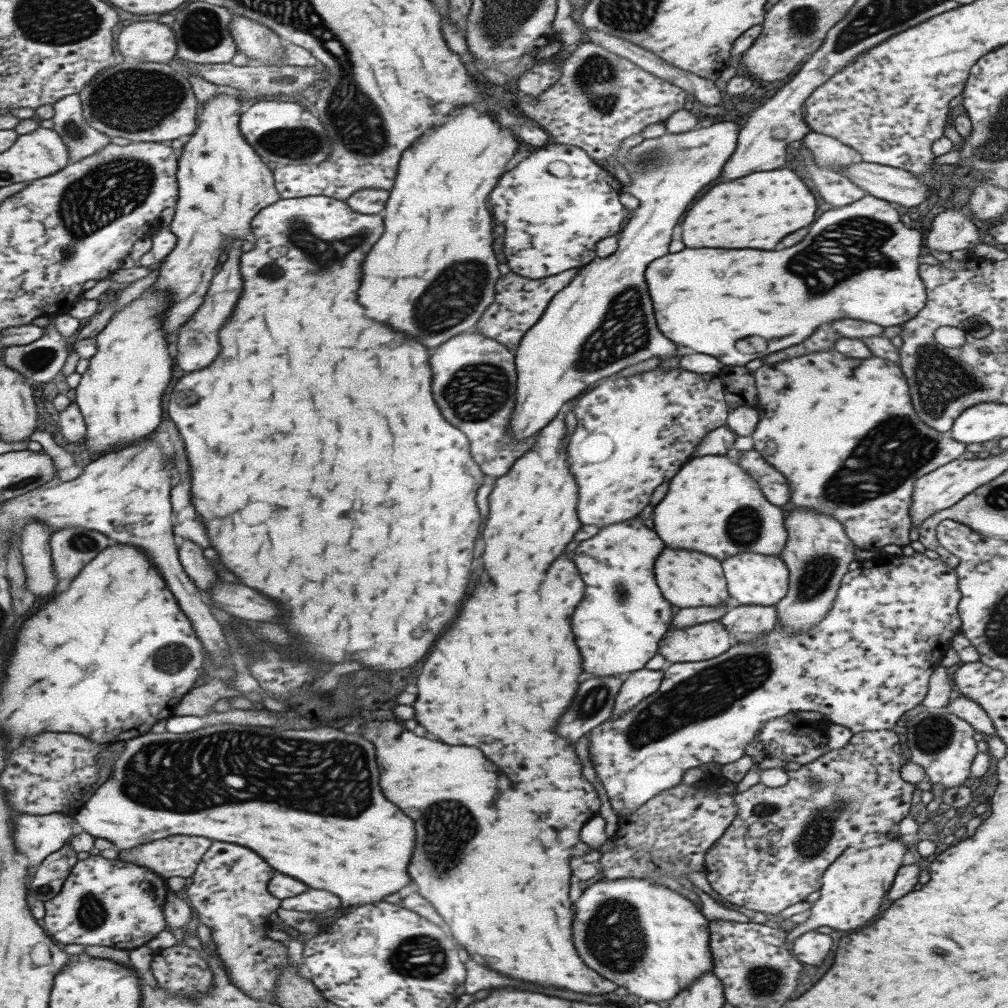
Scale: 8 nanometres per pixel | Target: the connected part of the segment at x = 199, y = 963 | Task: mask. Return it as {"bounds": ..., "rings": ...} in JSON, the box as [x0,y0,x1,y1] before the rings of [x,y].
{"bounds":[149,944,213,996],"rings":[[[183,944],[157,950],[149,970],[157,986],[167,988],[171,994],[197,996],[199,992],[207,992],[213,982],[207,960]]]}

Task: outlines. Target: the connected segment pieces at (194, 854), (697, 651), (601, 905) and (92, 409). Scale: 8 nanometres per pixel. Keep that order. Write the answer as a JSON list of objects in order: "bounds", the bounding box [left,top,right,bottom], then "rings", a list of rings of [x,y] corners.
[{"bounds":[119,836,213,880],"rings":[[[169,836],[169,838],[145,842],[139,848],[121,854],[119,858],[149,868],[151,872],[163,876],[165,880],[171,876],[181,876],[187,880],[193,876],[199,860],[203,858],[203,854],[211,844],[213,840],[201,836],[189,836],[189,838]]]},{"bounds":[659,622,733,664],"rings":[[[705,622],[689,630],[675,630],[665,634],[663,646],[659,644],[659,654],[669,664],[689,664],[705,662],[725,654],[733,646],[731,634],[721,628],[721,624]]]},{"bounds":[573,880,715,1004],"rings":[[[613,880],[613,882],[597,882],[583,890],[575,906],[573,916],[573,946],[579,958],[595,970],[599,976],[611,980],[619,992],[631,994],[645,1004],[659,1004],[665,1000],[673,1000],[681,990],[693,984],[699,976],[711,972],[715,966],[711,962],[709,946],[707,946],[707,918],[693,906],[691,896],[675,894],[665,886],[651,884],[649,880]]]},{"bounds":[71,292,171,456],"rings":[[[143,292],[137,300],[117,312],[95,336],[97,354],[89,358],[81,382],[71,390],[85,422],[85,450],[97,456],[117,444],[135,442],[151,434],[161,422],[161,396],[171,376],[167,342],[161,330],[167,298],[163,294]]]}]

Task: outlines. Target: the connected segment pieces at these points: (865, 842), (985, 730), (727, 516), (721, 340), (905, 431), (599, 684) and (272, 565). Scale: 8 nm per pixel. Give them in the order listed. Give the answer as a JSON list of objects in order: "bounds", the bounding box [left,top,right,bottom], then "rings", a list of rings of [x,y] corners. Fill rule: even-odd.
[{"bounds":[785,836,905,944],"rings":[[[877,836],[877,838],[863,838],[861,842],[855,842],[845,850],[827,870],[823,872],[821,878],[821,890],[819,890],[819,900],[811,906],[811,916],[803,924],[797,924],[791,932],[787,932],[785,944],[795,942],[801,934],[817,928],[817,926],[827,926],[831,930],[837,930],[841,934],[857,932],[859,928],[867,926],[867,922],[877,920],[879,916],[879,906],[887,900],[887,894],[893,886],[895,874],[901,868],[901,856],[905,854],[905,846],[889,836]]]},{"bounds":[945,696,997,738],"rings":[[[957,696],[955,700],[951,700],[949,706],[945,708],[945,712],[951,712],[951,714],[959,716],[961,720],[969,722],[975,728],[977,736],[979,734],[987,734],[989,738],[997,736],[997,730],[995,730],[991,718],[985,714],[985,710],[979,704],[975,704],[969,698],[965,698],[965,696]]]},{"bounds":[653,456,787,562],"rings":[[[703,456],[689,458],[681,470],[671,478],[669,490],[665,498],[653,510],[653,530],[663,540],[667,548],[673,550],[695,550],[699,554],[707,554],[719,562],[725,562],[737,554],[761,554],[767,558],[779,558],[785,550],[787,528],[783,510],[763,496],[761,488],[745,476],[739,464],[731,464],[725,456]]]},{"bounds":[645,196,927,368],"rings":[[[863,196],[861,200],[857,200],[849,206],[841,206],[837,210],[827,210],[827,212],[819,214],[819,218],[809,224],[809,232],[805,234],[805,238],[801,242],[793,244],[787,250],[709,250],[709,248],[705,248],[705,250],[687,250],[687,248],[683,248],[681,252],[665,254],[663,258],[657,258],[657,260],[649,262],[649,266],[645,268],[645,284],[647,284],[649,298],[653,302],[657,328],[665,338],[675,342],[677,346],[689,346],[691,350],[695,350],[699,354],[709,354],[709,356],[717,358],[723,366],[743,368],[749,360],[755,360],[755,358],[759,360],[759,358],[771,354],[771,352],[777,352],[777,350],[783,350],[785,346],[793,346],[793,344],[801,342],[823,322],[831,322],[831,320],[837,320],[837,318],[855,318],[855,320],[873,322],[875,326],[881,326],[881,328],[889,328],[889,326],[901,326],[903,322],[909,322],[911,318],[915,318],[927,302],[925,284],[919,280],[919,274],[917,274],[919,256],[921,256],[921,252],[925,252],[925,248],[921,246],[921,240],[923,238],[917,230],[905,228],[905,222],[899,222],[899,216],[891,208],[889,202],[877,200],[875,196]],[[827,226],[837,226],[837,228],[827,232]],[[747,336],[761,336],[767,342],[767,348],[763,352],[753,352],[753,354],[737,352],[735,342],[743,340]]]},{"bounds":[751,350,967,552],"rings":[[[831,350],[789,358],[777,366],[761,366],[755,370],[753,378],[755,402],[751,408],[759,416],[755,430],[751,432],[753,450],[783,474],[789,484],[789,502],[799,510],[807,508],[811,514],[835,518],[859,550],[865,548],[881,552],[887,544],[895,544],[899,548],[911,544],[909,510],[917,478],[931,474],[947,462],[963,458],[963,450],[967,450],[967,446],[953,440],[949,430],[937,432],[921,422],[911,408],[913,404],[909,400],[911,396],[903,370],[899,370],[895,362],[881,358],[865,358],[863,368],[863,360],[859,360],[857,366],[857,360]]]},{"bounds":[557,674,629,742],"rings":[[[629,674],[619,676],[593,676],[579,684],[573,704],[557,722],[557,734],[575,742],[581,734],[591,732],[597,724],[603,724],[613,710],[615,696]]]},{"bounds":[165,196,485,678],"rings":[[[325,196],[287,198],[287,200],[279,200],[273,206],[267,206],[265,210],[261,210],[251,222],[251,234],[253,234],[251,238],[253,238],[255,248],[239,256],[239,268],[241,268],[241,278],[245,282],[243,284],[245,288],[233,310],[233,318],[227,322],[227,326],[221,328],[221,334],[219,334],[221,354],[215,358],[213,366],[179,378],[167,396],[169,406],[165,408],[167,416],[177,426],[177,432],[183,438],[183,448],[187,452],[187,462],[191,466],[193,510],[197,510],[197,516],[201,518],[205,526],[209,548],[217,552],[219,562],[225,566],[225,570],[231,572],[243,586],[249,586],[257,592],[261,590],[263,596],[267,596],[269,600],[277,600],[281,604],[283,620],[289,622],[287,628],[299,644],[297,650],[305,658],[309,656],[309,660],[319,662],[319,664],[339,664],[341,660],[343,662],[355,660],[367,666],[365,670],[375,672],[377,678],[393,674],[397,670],[403,670],[419,662],[427,654],[429,646],[433,646],[435,638],[449,628],[449,624],[455,620],[459,612],[461,602],[467,598],[469,570],[471,570],[471,558],[473,558],[473,540],[479,534],[477,526],[481,526],[481,518],[475,506],[475,490],[483,484],[483,476],[485,476],[479,470],[477,462],[473,462],[469,456],[471,454],[469,442],[467,442],[469,438],[461,434],[457,428],[453,428],[451,424],[447,424],[431,400],[431,390],[429,390],[431,372],[427,366],[425,348],[409,338],[395,336],[393,330],[389,330],[383,324],[377,324],[387,318],[385,310],[389,302],[383,296],[383,292],[367,290],[365,300],[359,298],[361,260],[365,258],[369,246],[373,246],[373,242],[381,236],[381,232],[383,232],[381,214],[357,214],[349,210],[345,202],[325,198]],[[307,250],[313,250],[313,252],[317,250],[317,254],[313,254],[309,264],[307,264]]]}]

